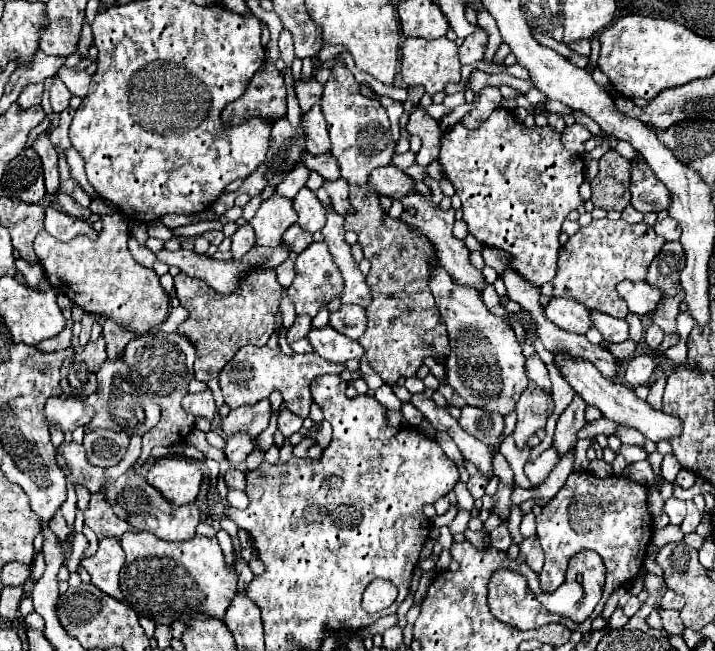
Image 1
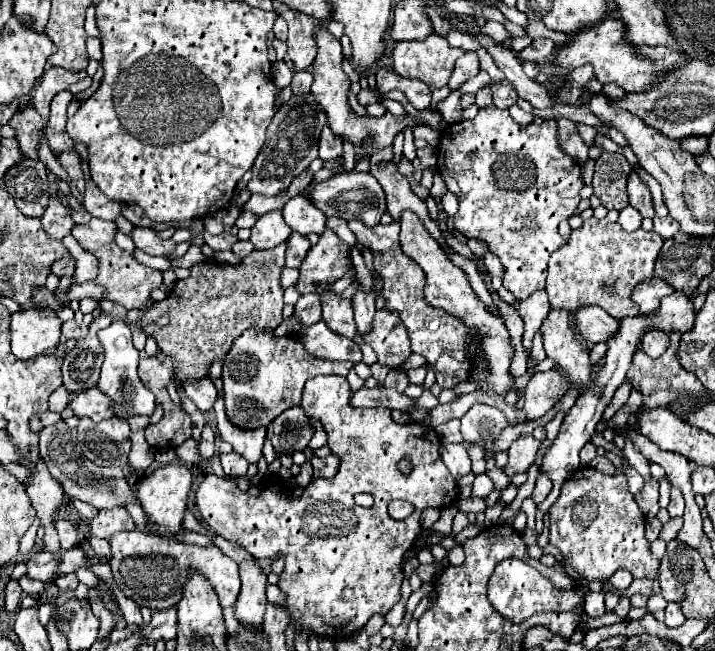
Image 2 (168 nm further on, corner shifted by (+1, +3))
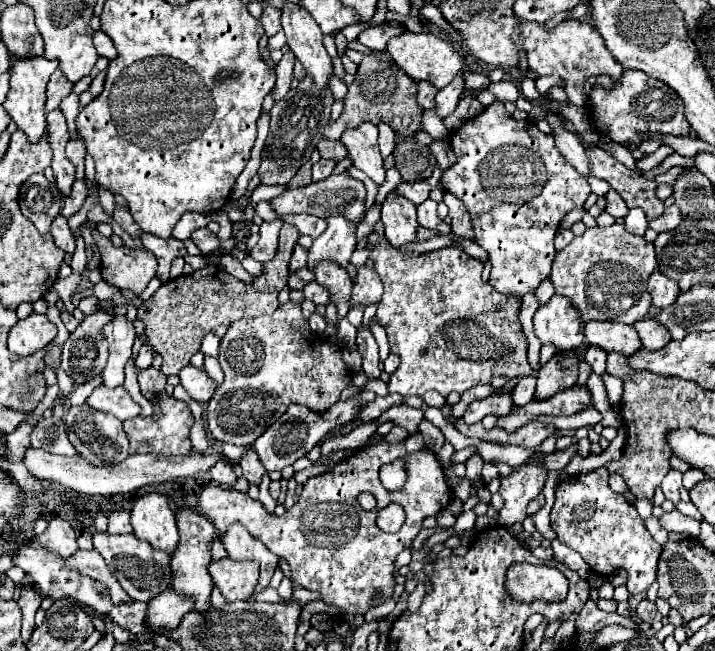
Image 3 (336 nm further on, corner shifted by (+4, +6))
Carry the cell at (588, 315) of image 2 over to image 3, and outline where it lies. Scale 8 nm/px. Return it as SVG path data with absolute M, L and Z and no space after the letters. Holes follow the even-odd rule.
M587 322L585 338L589 344L603 348L605 352L617 352L631 356L641 350L641 338L637 336L635 326L619 322Z

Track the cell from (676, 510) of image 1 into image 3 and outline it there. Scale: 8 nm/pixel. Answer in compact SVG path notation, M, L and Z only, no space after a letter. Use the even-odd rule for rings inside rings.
M671 468L671 470L667 472L667 476L665 476L665 480L661 482L661 490L663 490L665 498L671 500L673 504L679 502L679 488L683 486L683 484L681 484L681 476L683 476L683 474L681 474L679 470Z

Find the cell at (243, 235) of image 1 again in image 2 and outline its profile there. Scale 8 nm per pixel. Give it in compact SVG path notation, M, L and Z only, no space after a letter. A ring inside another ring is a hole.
M224 231L224 233L220 233L220 235L204 233L204 241L206 241L206 243L210 245L210 249L214 249L214 251L228 251L228 249L232 249L232 245L238 241L238 237L232 235L232 233L228 233L228 231Z

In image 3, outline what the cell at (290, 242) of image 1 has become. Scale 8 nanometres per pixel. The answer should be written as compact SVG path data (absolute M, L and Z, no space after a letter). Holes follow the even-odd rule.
M297 244L295 250L293 250L293 256L291 256L291 264L289 264L289 268L291 268L291 272L295 272L295 270L299 270L299 268L307 268L307 250L301 248L299 244Z

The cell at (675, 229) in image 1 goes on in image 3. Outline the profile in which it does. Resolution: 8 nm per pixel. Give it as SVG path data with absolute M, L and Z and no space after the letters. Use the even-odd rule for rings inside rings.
M673 204L673 206L665 208L663 216L659 216L659 218L653 220L653 222L649 222L649 228L655 230L657 234L659 234L659 232L669 232L669 230L677 228L681 220L683 220L683 218L681 218L681 210Z

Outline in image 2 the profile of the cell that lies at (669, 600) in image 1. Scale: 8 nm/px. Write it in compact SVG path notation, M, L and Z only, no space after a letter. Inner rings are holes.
M668 603L664 623L666 623L668 627L680 627L684 621L686 621L686 619L684 619L684 615L682 615L682 611L680 611L680 605L678 605L678 603Z

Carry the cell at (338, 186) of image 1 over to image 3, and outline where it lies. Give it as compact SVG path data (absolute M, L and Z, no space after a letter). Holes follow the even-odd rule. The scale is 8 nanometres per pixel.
M375 232L369 234L369 248L371 248L371 258L375 260L375 270L385 286L383 298L377 306L377 312L373 316L373 322L377 322L379 326L385 328L387 338L389 338L389 346L391 352L397 354L401 358L401 364L397 368L397 372L391 376L389 380L389 392L397 392L401 396L423 396L427 390L435 390L443 396L449 396L451 392L465 392L475 384L491 384L493 378L497 376L505 376L505 378L523 378L523 376L531 376L533 370L527 362L527 340L525 340L525 332L521 328L519 322L519 308L521 308L521 298L519 296L501 296L501 292L497 292L489 282L485 282L481 278L483 272L483 262L475 260L471 256L467 256L463 250L459 248L443 248L443 250L435 250L429 254L407 254L407 252L399 252L397 248L393 248L385 236L379 236Z

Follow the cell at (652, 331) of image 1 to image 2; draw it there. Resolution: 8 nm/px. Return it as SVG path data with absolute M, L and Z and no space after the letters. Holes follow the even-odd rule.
M648 331L644 337L642 337L642 351L650 357L660 357L668 347L668 333L664 331Z

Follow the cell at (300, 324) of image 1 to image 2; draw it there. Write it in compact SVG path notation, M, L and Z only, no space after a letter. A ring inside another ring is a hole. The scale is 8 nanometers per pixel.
M312 293L312 295L300 297L298 303L294 305L294 319L298 319L298 323L302 327L308 327L312 323L318 323L322 319L320 295L318 293Z

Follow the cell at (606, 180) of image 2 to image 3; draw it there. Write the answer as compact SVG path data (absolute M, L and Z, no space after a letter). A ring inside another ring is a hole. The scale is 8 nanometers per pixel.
M609 190L605 198L607 198L607 206L605 206L605 210L607 210L613 218L625 218L625 216L627 216L629 208L627 208L625 202L621 200L621 196L617 196L615 190Z

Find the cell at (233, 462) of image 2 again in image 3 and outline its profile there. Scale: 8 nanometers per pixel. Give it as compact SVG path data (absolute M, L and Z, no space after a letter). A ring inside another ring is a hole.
M221 462L221 464L215 464L215 466L213 466L213 470L211 470L211 480L217 482L219 486L223 486L223 488L233 488L237 476L235 476L231 464Z

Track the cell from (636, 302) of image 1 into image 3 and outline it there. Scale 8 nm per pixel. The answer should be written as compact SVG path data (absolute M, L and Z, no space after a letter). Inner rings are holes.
M655 270L649 278L649 284L647 284L647 290L653 298L653 306L655 308L667 308L669 304L673 304L679 296L681 290L677 290L677 282L673 282L671 278L667 278L665 274L661 274L659 270Z

